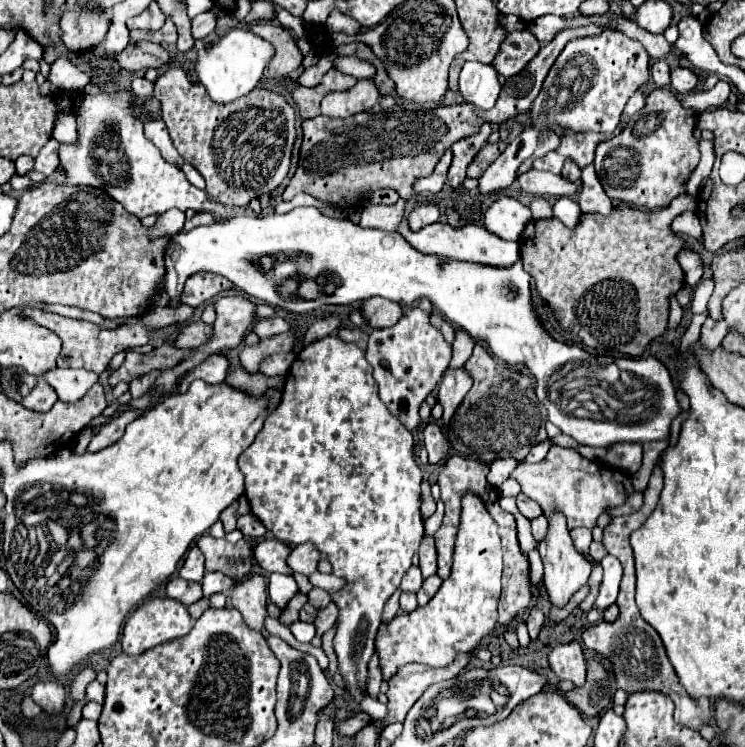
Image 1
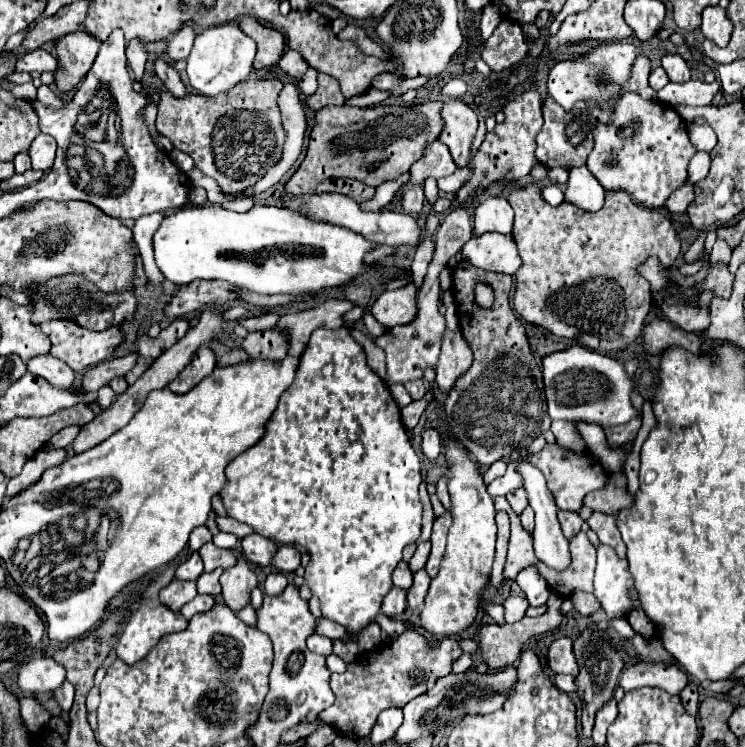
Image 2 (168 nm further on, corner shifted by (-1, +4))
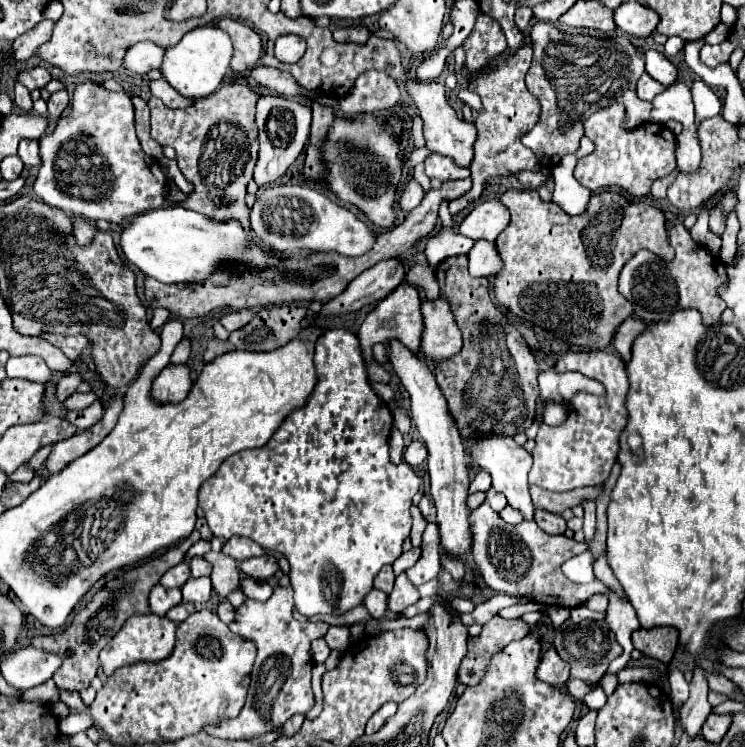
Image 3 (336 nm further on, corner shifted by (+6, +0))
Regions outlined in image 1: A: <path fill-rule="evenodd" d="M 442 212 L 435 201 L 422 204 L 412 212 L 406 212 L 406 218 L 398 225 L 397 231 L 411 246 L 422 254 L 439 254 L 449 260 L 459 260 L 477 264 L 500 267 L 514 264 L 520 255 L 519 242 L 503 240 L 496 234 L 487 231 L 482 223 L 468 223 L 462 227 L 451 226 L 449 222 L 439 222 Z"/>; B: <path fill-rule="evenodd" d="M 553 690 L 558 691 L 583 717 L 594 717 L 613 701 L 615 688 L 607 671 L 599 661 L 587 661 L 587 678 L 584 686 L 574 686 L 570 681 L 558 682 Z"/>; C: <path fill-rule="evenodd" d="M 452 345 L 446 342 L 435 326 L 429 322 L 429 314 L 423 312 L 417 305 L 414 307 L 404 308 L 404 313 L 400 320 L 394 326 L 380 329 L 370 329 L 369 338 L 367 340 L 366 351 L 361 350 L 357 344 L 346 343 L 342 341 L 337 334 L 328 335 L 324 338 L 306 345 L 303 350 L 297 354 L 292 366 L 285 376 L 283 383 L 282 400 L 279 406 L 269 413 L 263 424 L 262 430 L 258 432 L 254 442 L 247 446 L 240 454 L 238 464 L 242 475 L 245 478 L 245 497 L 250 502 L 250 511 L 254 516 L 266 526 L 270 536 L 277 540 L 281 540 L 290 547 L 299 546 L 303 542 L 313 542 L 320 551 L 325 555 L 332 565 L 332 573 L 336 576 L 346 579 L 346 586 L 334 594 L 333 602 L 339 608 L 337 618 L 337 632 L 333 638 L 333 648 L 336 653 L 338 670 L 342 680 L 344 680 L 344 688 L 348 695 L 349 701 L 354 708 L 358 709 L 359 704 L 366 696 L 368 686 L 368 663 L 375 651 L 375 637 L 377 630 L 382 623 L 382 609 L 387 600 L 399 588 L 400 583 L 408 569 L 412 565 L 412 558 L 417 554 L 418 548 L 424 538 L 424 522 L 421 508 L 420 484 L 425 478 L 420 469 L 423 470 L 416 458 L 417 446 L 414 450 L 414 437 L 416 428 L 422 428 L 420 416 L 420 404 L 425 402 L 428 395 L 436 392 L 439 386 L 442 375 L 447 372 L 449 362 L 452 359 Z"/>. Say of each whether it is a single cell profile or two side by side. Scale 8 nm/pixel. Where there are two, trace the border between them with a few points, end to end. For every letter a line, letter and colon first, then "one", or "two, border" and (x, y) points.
A: two, border (405, 219), (408, 228), (412, 231), (438, 221)
B: one
C: two, border (365, 351), (364, 357), (370, 365), (379, 397), (385, 408), (414, 434)

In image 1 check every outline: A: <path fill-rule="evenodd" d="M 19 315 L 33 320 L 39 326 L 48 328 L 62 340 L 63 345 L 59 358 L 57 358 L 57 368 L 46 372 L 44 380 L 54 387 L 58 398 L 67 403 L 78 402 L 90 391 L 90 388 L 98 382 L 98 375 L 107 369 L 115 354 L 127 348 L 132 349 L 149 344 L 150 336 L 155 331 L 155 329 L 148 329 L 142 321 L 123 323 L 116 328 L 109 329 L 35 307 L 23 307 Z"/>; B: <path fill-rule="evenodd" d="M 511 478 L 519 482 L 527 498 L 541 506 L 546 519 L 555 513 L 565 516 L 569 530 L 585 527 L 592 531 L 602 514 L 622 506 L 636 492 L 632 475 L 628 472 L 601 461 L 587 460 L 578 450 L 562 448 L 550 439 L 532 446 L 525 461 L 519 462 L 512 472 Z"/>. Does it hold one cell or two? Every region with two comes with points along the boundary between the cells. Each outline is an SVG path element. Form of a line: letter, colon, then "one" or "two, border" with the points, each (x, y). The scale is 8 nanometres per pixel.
A: two, border (57, 368), (82, 368), (98, 374)
B: two, border (552, 443), (548, 448), (547, 454), (542, 459), (535, 462), (525, 461)

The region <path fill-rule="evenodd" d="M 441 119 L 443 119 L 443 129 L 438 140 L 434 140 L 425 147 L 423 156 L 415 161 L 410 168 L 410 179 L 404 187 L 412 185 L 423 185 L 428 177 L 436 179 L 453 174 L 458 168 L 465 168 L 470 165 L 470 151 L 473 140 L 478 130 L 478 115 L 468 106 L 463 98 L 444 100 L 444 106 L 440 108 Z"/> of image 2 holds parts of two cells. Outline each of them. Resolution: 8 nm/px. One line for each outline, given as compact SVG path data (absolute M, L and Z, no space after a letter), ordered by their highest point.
M463 98L444 100L444 106L440 108L441 119L443 119L443 129L438 140L449 148L450 154L458 168L465 168L470 165L470 151L473 140L478 130L478 115L468 106Z
M434 140L425 147L423 156L415 161L410 168L410 179L404 184L404 187L412 185L423 185L428 177L436 179L449 176L458 169L449 148L439 140Z

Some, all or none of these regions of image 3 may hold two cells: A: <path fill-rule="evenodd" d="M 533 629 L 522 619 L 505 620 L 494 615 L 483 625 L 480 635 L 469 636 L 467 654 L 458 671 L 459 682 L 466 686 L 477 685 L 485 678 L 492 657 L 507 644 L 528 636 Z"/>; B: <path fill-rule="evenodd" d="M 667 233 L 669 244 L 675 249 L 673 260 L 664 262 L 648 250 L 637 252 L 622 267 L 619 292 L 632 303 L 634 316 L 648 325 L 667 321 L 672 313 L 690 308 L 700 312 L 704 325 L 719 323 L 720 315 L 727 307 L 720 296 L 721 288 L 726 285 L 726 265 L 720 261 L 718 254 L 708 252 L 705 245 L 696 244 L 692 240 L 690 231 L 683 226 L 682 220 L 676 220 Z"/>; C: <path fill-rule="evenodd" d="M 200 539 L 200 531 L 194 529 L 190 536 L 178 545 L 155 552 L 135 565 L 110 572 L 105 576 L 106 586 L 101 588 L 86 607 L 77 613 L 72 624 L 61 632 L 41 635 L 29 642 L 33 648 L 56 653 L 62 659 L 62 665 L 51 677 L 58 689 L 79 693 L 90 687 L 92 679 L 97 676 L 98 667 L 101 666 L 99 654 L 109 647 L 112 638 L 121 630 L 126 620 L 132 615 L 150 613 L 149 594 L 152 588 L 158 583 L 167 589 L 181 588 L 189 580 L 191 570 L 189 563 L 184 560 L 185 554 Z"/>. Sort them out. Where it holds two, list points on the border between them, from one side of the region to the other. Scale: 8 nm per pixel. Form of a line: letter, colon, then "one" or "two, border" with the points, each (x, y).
A: one
B: one
C: two, border (183, 560), (170, 567), (161, 576), (159, 582)

